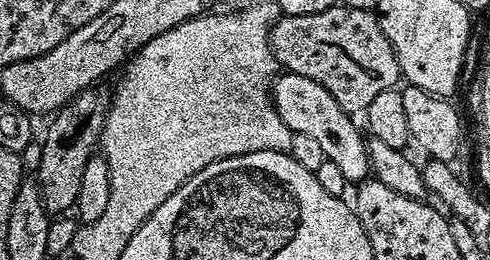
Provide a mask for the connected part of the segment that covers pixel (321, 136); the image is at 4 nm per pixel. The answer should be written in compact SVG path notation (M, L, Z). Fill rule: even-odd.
M281 73L273 80L271 94L273 108L292 129L293 134L306 134L313 140L318 140L326 159L335 161L335 165L339 165L339 170L350 181L364 180L370 174L367 139L362 128L353 124L354 116L344 111L335 97L331 97L331 93L327 93L327 89L319 85L319 81L311 81L311 77Z

